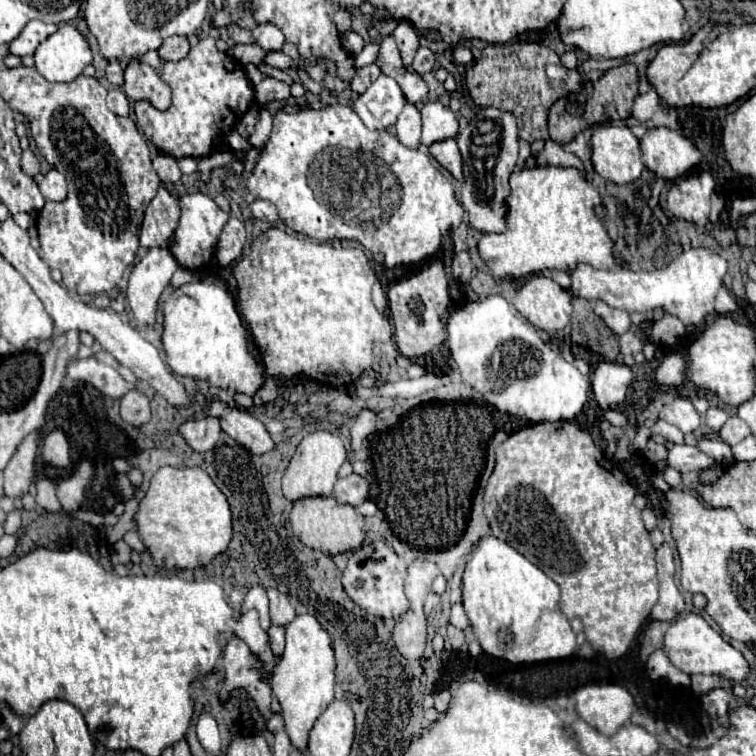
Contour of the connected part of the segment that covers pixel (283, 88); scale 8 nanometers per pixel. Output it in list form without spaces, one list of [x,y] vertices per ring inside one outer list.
[[[267,77],[263,79],[259,85],[255,85],[255,99],[259,105],[265,105],[269,101],[283,101],[283,99],[289,99],[291,93],[289,93],[289,85],[287,83],[281,83],[273,77]]]

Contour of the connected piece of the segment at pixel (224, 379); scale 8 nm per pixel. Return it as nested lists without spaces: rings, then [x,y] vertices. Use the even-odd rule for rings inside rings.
[[[209,281],[181,285],[165,301],[163,309],[163,349],[167,365],[175,375],[203,379],[213,387],[255,395],[265,381],[263,365],[249,353],[247,331],[235,307],[233,295]]]

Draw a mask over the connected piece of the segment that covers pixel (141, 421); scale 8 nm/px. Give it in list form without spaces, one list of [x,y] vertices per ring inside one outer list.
[[[129,391],[121,399],[121,417],[123,417],[123,421],[127,421],[135,427],[145,425],[151,419],[149,399],[141,391]]]

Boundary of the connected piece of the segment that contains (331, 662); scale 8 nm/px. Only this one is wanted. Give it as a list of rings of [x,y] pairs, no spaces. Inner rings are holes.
[[[297,615],[287,627],[287,645],[281,661],[273,669],[273,695],[281,703],[285,731],[297,749],[307,747],[309,731],[315,719],[335,699],[335,651],[327,629],[323,629],[315,615]]]

